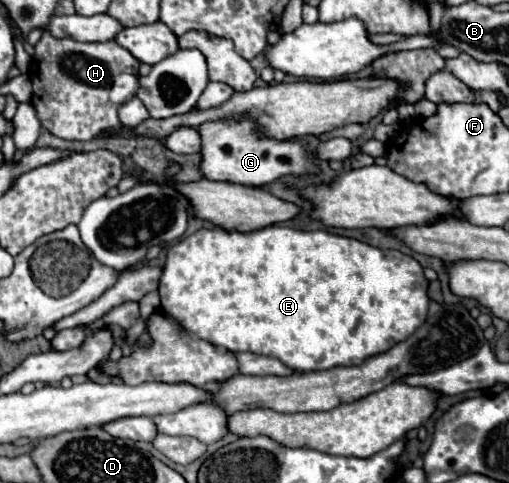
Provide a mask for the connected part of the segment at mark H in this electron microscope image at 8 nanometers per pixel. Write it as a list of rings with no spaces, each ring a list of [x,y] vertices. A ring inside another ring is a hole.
[[[45,29],[43,35],[41,35],[41,41],[35,45],[35,55],[33,55],[29,79],[31,79],[31,83],[33,83],[33,99],[31,99],[31,103],[33,103],[35,111],[37,111],[37,117],[39,117],[41,125],[43,125],[49,133],[53,133],[55,137],[61,137],[61,139],[81,139],[81,141],[83,141],[83,139],[97,139],[97,137],[103,135],[103,133],[115,133],[115,131],[121,129],[121,121],[119,121],[117,111],[119,111],[121,103],[125,103],[129,97],[135,95],[133,89],[137,89],[137,85],[139,85],[139,61],[137,61],[127,49],[123,49],[121,45],[117,45],[115,41],[107,41],[107,43],[79,43],[79,41],[73,41],[73,39],[57,39],[57,37],[53,37],[53,35]]]

